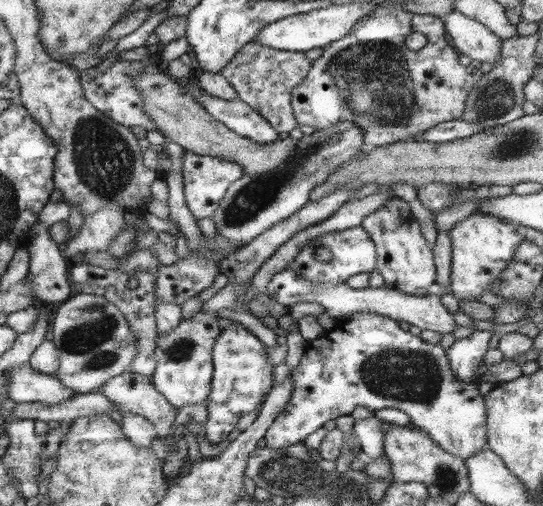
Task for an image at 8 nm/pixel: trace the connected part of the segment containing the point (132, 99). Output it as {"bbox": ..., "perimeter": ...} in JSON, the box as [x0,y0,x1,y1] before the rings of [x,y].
{"bbox":[80,61,157,131],"perimeter":[[[118,61],[103,73],[99,73],[96,68],[81,71],[80,82],[84,91],[84,98],[102,114],[127,128],[141,126],[147,131],[157,129],[155,123],[145,115],[139,91],[132,84],[136,74],[140,74],[144,66],[138,61]]]}

